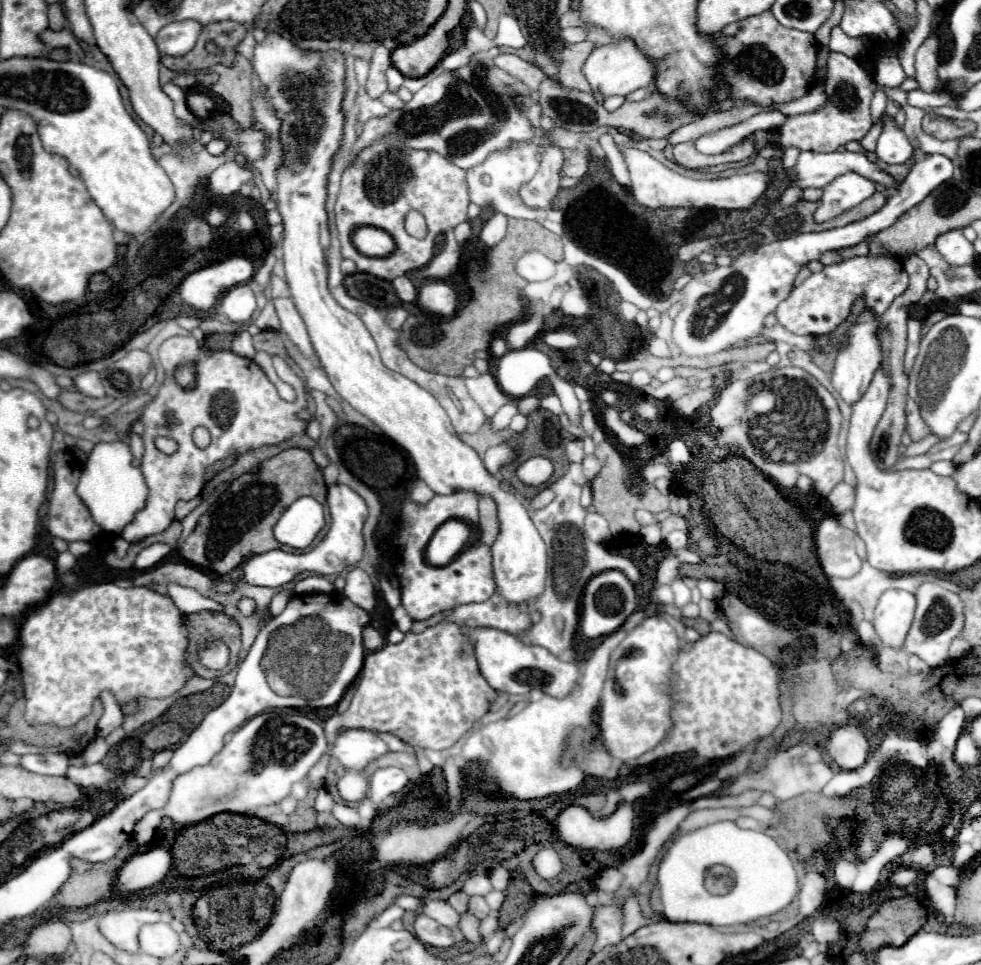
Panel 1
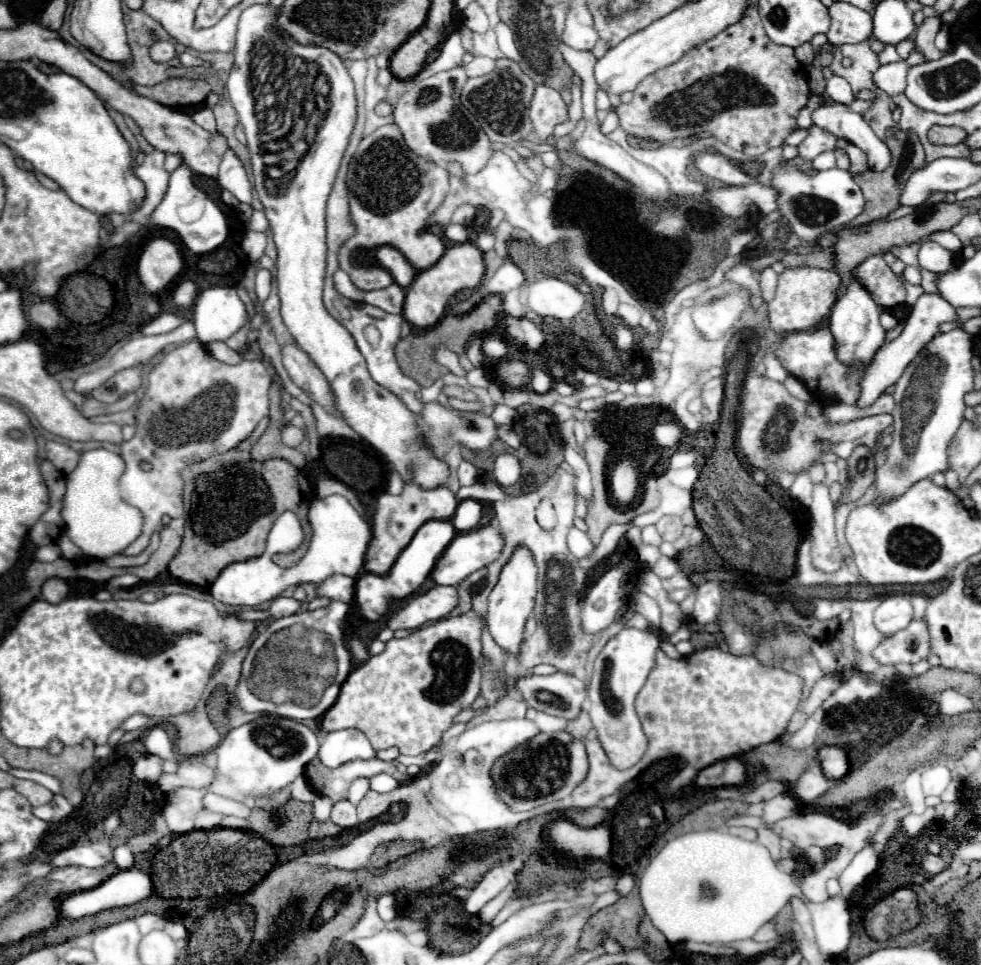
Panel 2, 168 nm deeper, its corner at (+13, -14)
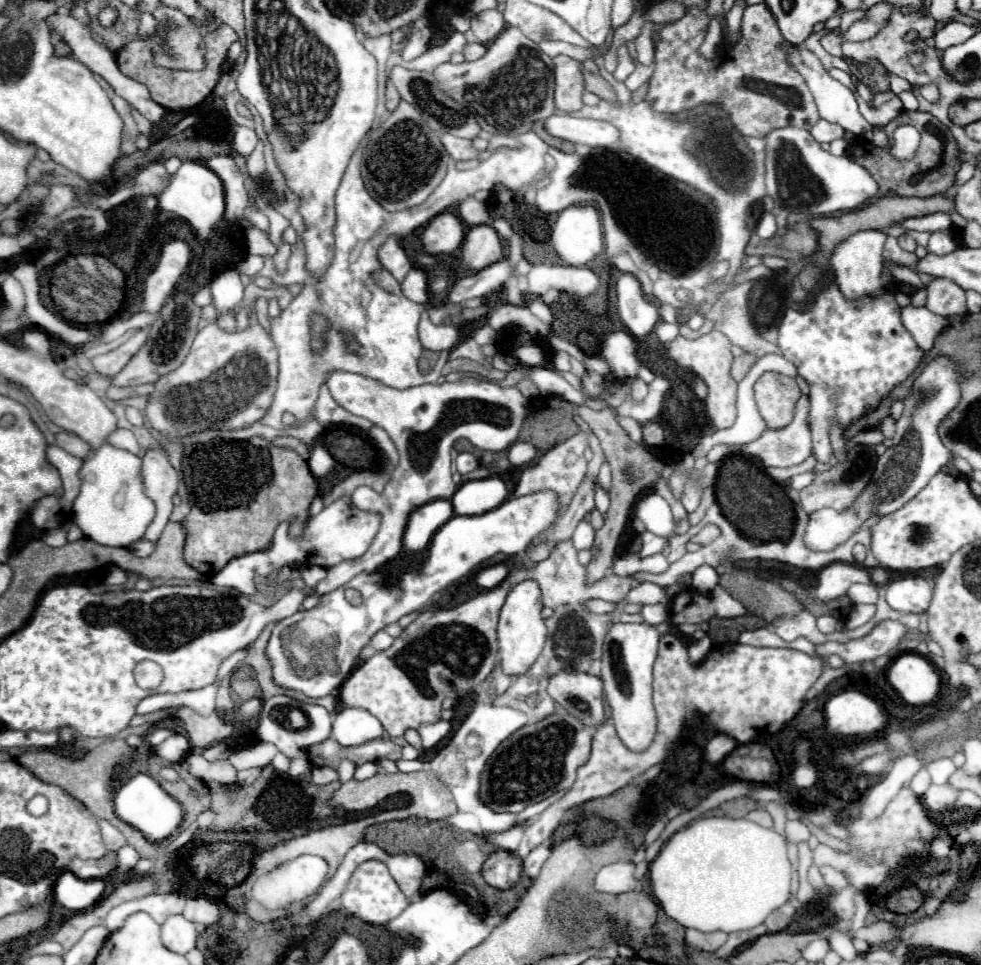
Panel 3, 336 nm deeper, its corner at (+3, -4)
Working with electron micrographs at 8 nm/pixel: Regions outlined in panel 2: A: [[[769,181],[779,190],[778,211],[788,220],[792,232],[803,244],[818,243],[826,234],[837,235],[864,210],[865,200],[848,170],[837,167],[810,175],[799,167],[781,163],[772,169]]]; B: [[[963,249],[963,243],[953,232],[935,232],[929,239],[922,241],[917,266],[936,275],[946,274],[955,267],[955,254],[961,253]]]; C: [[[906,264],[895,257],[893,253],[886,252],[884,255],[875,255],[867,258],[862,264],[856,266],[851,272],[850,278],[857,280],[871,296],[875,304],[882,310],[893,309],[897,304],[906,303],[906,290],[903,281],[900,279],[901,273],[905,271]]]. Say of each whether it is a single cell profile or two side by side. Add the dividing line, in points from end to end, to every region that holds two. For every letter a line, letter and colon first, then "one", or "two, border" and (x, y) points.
A: one
B: two, border (929, 239), (931, 238), (936, 241), (954, 255)
C: two, border (883, 255), (882, 257), (887, 266), (899, 274)

